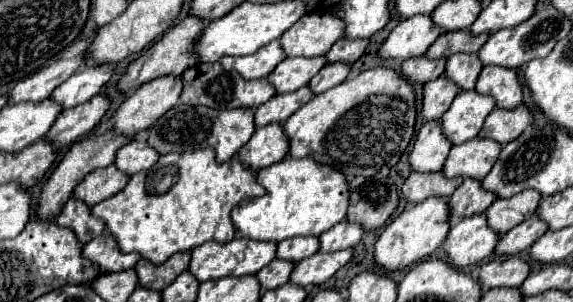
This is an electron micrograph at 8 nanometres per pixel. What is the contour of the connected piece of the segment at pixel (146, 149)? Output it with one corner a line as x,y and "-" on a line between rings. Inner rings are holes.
130,140
128,144
124,144
118,152
116,152
116,160
114,160
114,166
132,176
132,174
138,174
138,172
144,172
144,170
150,170
156,160
160,156
156,152
152,152
152,148
148,146
146,140

